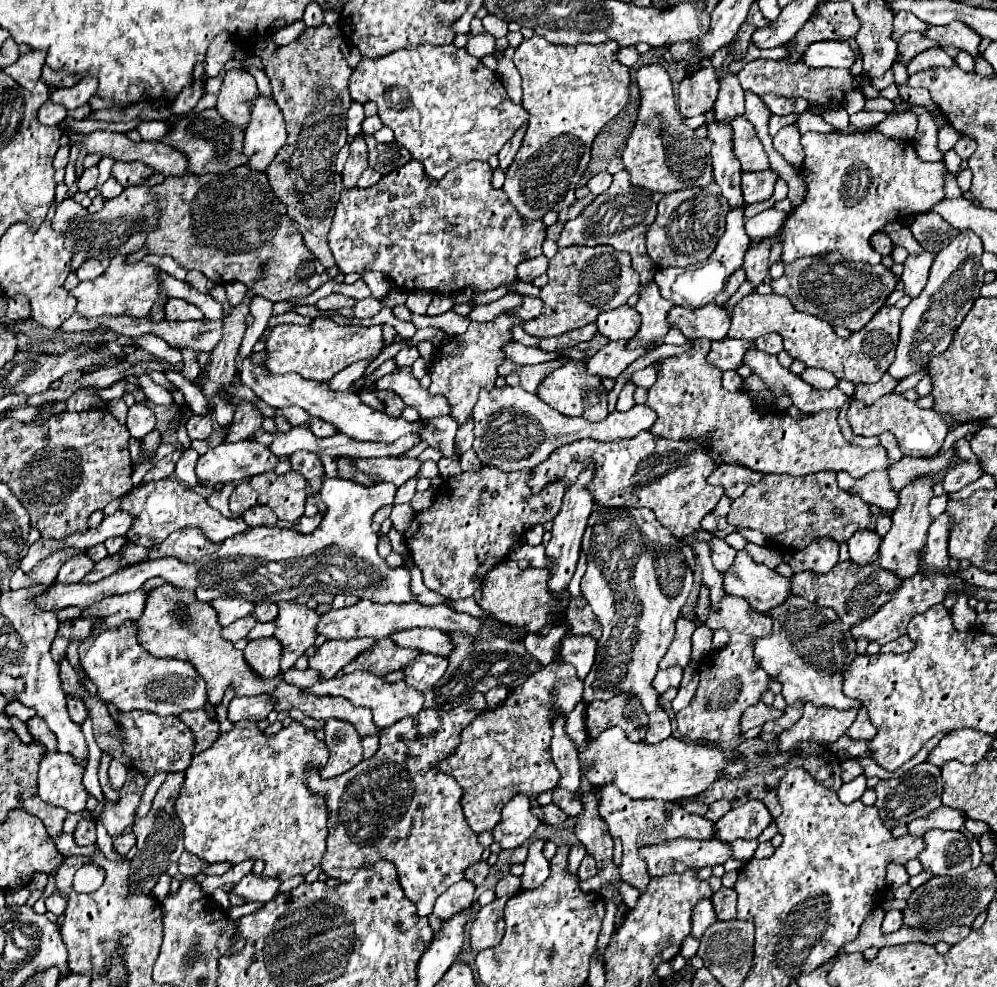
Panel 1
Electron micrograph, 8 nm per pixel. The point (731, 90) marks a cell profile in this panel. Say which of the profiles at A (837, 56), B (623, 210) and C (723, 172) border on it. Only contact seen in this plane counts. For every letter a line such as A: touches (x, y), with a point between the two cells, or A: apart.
A: apart
B: apart
C: touches (721, 123)

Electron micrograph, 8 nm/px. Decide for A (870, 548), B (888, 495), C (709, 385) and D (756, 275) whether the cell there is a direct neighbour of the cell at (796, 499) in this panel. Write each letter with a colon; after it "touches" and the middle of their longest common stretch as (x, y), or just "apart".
A: touches (856, 533)
B: touches (849, 492)
C: touches (799, 475)
D: apart

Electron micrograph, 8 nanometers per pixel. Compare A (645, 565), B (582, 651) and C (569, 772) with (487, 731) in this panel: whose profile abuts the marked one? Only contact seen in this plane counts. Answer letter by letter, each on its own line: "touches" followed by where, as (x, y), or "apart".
A: touches (582, 691)
B: touches (572, 666)
C: touches (550, 745)

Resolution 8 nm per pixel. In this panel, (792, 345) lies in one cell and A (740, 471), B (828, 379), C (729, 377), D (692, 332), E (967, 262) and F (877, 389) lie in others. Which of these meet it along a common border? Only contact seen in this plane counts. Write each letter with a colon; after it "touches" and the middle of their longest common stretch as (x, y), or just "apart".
A: apart
B: touches (824, 370)
C: apart
D: touches (728, 327)
E: touches (897, 342)
F: touches (873, 382)

